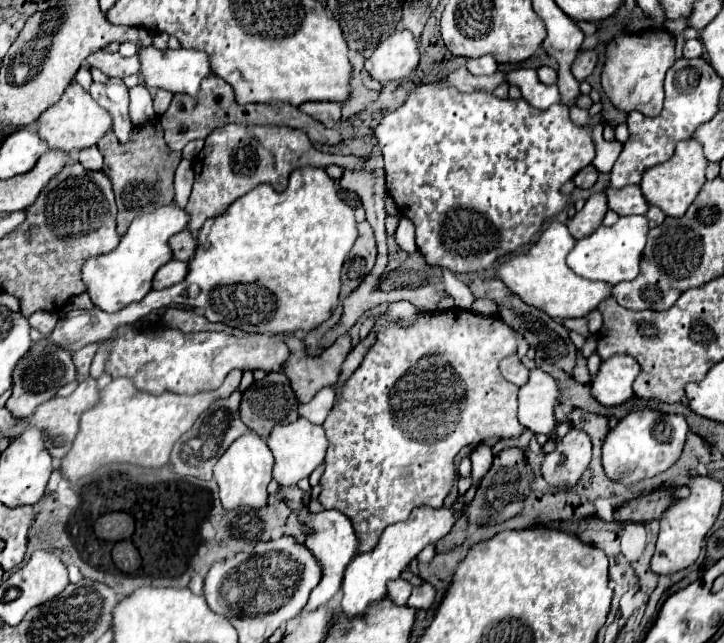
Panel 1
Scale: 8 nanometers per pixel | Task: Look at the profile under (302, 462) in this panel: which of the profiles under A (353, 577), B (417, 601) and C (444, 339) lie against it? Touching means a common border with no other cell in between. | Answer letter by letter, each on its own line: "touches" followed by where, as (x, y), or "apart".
A: apart
B: apart
C: touches (329, 443)

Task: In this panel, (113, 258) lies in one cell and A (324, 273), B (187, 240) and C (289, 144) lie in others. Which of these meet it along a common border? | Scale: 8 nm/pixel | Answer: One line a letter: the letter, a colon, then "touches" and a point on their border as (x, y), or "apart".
A: touches (124, 306)
B: touches (171, 237)
C: touches (190, 216)

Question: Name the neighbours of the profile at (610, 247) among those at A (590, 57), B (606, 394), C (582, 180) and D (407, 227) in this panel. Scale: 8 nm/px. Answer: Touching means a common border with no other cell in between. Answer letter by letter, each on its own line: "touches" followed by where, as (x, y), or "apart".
A: apart
B: apart
C: apart
D: apart

